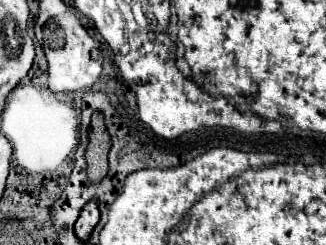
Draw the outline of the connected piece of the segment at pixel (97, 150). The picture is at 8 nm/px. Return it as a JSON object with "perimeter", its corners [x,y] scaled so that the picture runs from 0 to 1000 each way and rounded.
{"perimeter":[[[301,457],[282,465],[282,506],[276,506],[276,588],[264,612],[264,653],[270,653],[270,727],[282,743],[307,743],[325,702],[331,702],[331,620],[344,596],[344,563],[325,531],[319,473]]]}

